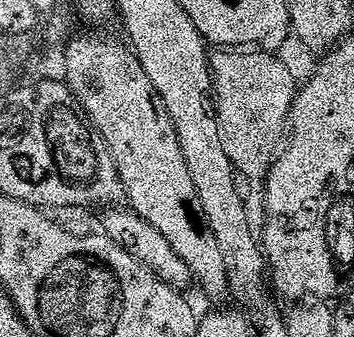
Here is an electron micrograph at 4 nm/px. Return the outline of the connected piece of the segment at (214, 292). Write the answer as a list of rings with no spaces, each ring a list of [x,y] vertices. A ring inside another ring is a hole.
[[[78,32],[65,43],[66,75],[64,81],[76,100],[82,106],[90,123],[94,125],[99,136],[104,140],[108,152],[112,152],[112,160],[118,169],[122,181],[125,201],[129,209],[138,214],[152,228],[156,228],[166,237],[168,244],[180,255],[180,260],[188,264],[190,277],[214,304],[222,304],[225,298],[231,297],[228,284],[228,272],[224,269],[224,259],[216,236],[204,216],[204,208],[200,208],[200,196],[196,196],[196,188],[192,185],[192,176],[188,172],[188,164],[184,164],[184,152],[180,152],[180,140],[176,140],[176,128],[172,128],[172,116],[168,116],[168,108],[164,108],[164,100],[152,88],[152,80],[148,80],[148,72],[140,64],[133,50],[125,41],[117,42],[102,32]]]

